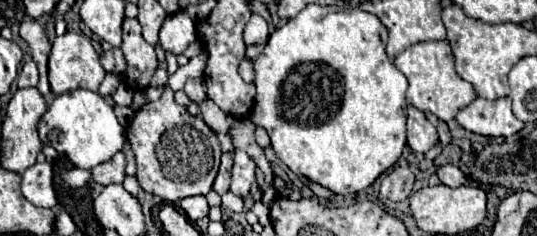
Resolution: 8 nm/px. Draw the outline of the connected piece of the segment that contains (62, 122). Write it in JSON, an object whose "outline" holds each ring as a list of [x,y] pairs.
{"outline":[[[78,88],[60,94],[40,118],[38,134],[44,146],[52,146],[60,156],[66,156],[78,168],[94,168],[122,150],[126,142],[124,126],[118,122],[112,104],[108,104],[100,94]]]}

